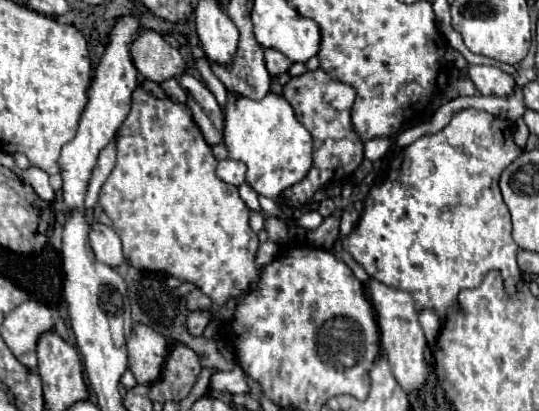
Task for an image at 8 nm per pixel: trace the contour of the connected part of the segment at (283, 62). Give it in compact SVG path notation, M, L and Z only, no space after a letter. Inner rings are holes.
M264 49L264 63L266 63L266 69L270 71L270 75L280 75L280 73L288 71L292 65L292 61L276 49Z

